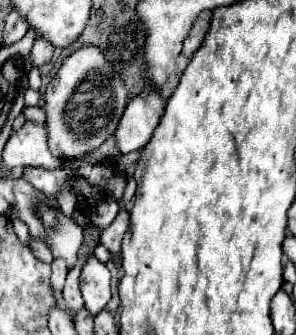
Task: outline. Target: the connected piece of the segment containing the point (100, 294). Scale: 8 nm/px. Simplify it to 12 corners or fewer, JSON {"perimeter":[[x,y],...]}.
{"perimeter":[[96,256],[82,266],[86,310],[96,316],[112,298],[110,270]]}

